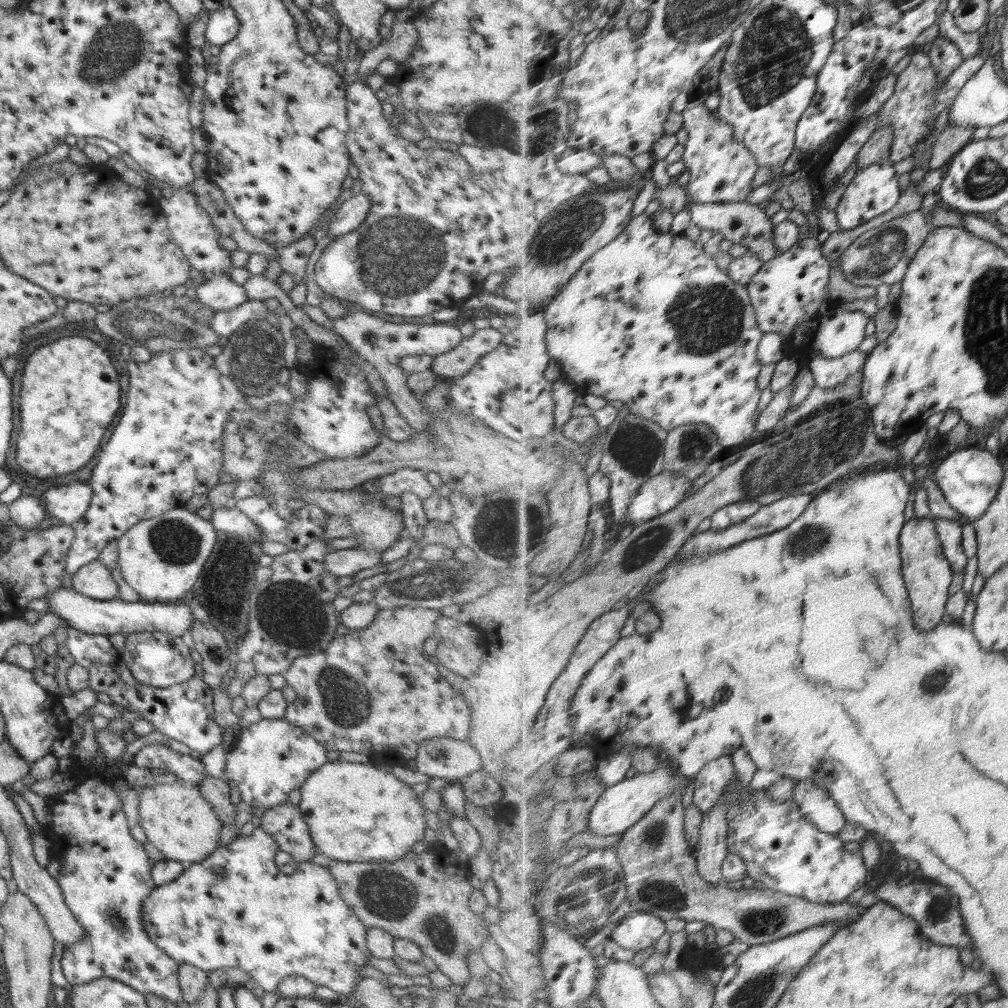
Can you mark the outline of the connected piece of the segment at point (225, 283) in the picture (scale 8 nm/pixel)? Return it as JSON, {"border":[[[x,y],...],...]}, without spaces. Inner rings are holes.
{"border":[[[214,275],[196,288],[199,301],[214,312],[222,312],[244,304],[248,298],[244,287],[232,281],[229,275]]]}

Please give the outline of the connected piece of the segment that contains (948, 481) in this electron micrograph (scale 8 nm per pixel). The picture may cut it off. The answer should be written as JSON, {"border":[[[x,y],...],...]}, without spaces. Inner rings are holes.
{"border":[[[979,444],[970,449],[954,448],[954,453],[939,464],[933,478],[943,487],[948,502],[951,502],[968,522],[974,522],[990,510],[1003,488],[1006,476],[1007,467],[1003,457]]]}

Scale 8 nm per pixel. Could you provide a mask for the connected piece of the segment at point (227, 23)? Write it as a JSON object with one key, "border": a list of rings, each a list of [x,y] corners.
{"border":[[[230,5],[220,10],[209,11],[207,17],[205,37],[208,44],[221,47],[238,34],[239,20],[235,9]]]}

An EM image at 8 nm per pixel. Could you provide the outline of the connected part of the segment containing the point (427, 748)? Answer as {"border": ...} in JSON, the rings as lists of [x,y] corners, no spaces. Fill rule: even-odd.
{"border":[[[445,737],[430,738],[422,741],[416,750],[416,768],[422,774],[432,778],[442,778],[448,783],[456,783],[482,768],[481,756],[468,741],[460,741]]]}

